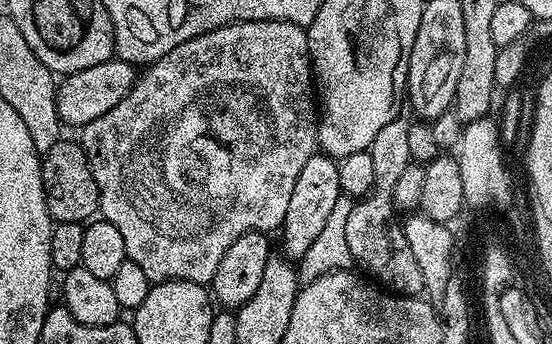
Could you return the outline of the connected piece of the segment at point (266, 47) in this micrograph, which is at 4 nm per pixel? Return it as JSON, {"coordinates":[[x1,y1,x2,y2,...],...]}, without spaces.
{"coordinates":[[268,19,267,21,243,21,242,23,232,23,226,27,215,29,211,33,203,33,199,37,191,37,191,41,183,41,183,45,175,45,175,49,171,49,171,53,167,53,163,57,159,57,154,63,148,64,141,74,138,74,137,81,119,101,119,105,115,105,115,109,107,109,107,113,103,113,103,117,95,117,95,121,91,121,85,127,80,128,79,142,82,149,87,153,89,164,91,165,91,173,97,182,99,189,99,197,101,205,100,214,111,225,115,225,115,229,119,229,119,234,125,242,125,253,127,258,135,261,135,265,139,265,139,269,143,269,143,273,147,273,150,284,165,283,168,279,182,279,183,281,195,281,206,285,212,284,215,277,215,269,219,269,219,261,223,261,223,253,227,253,227,249,231,249,231,245,238,237,243,237,243,233,248,231,264,231,273,233,280,228,287,217,287,204,291,201,291,192,295,189,295,181,299,177,299,173,303,173,303,165,307,165,307,161,318,150,317,145,317,124,319,122,319,107,315,102,315,80,313,78,313,69,309,62,309,42,305,36,306,28,295,25,291,21,275,21]]}

